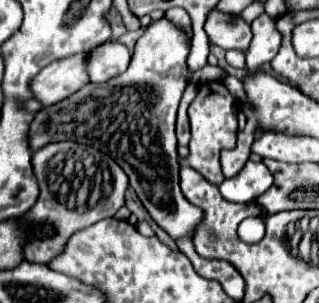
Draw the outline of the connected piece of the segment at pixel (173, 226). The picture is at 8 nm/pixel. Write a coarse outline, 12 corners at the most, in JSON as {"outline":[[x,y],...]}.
{"outline":[[166,17],[130,67],[44,107],[30,147],[108,153],[172,237],[200,223],[180,191],[178,103],[190,37]]}

